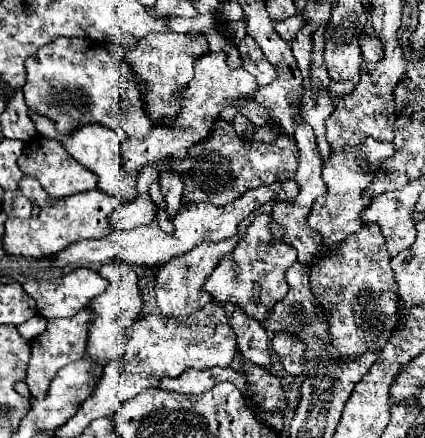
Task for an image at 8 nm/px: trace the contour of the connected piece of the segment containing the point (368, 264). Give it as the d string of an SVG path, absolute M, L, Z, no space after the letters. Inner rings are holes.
M376 223L364 225L358 233L348 235L340 241L336 249L310 265L310 287L320 303L320 309L328 319L328 333L336 351L346 359L356 359L366 351L380 351L386 347L392 331L398 325L398 287L394 281L394 271L390 269L390 255L386 251L384 237Z

